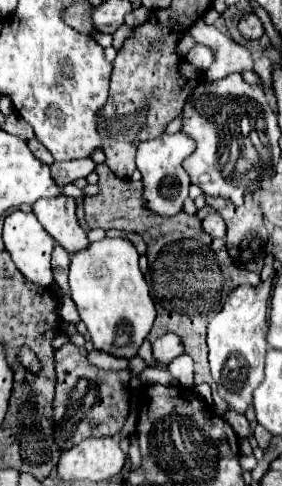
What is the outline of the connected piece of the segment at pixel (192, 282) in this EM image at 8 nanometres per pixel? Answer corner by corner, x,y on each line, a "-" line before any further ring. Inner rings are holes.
96,165
100,173
100,193
94,197
84,197
86,221
88,225
102,229
122,229
134,231
144,237
148,245
148,285
150,295
156,303
156,321
152,325
150,335
146,337
150,343
156,341
158,335
176,333
182,339
186,353
196,363
194,379
196,383
208,383
212,387
214,381
210,377
210,367
206,359
206,325
208,321
222,309
228,293
238,285
258,285
260,275
242,271
234,267
230,255
226,251
224,239
214,241
202,229
202,221
198,215
186,215
184,211
172,217
160,217
144,207
142,199
142,181
118,179
104,165

